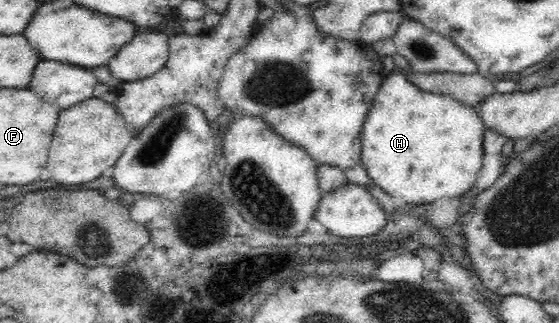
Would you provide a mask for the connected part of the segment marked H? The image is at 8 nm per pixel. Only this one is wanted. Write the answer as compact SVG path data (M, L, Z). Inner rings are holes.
M393 71L385 75L380 90L376 92L374 103L368 110L368 115L366 116L360 136L360 157L366 171L368 172L368 177L372 178L375 186L382 188L382 190L390 196L404 198L406 204L421 205L427 202L432 202L437 198L442 198L442 196L462 196L466 190L470 190L470 188L474 186L474 182L476 182L476 174L478 174L478 170L482 168L482 155L484 154L483 137L486 130L483 120L480 119L480 116L478 116L472 106L461 104L460 101L455 100L448 95L424 92L417 86L414 86L411 82L408 82L408 79L405 77L405 72Z

